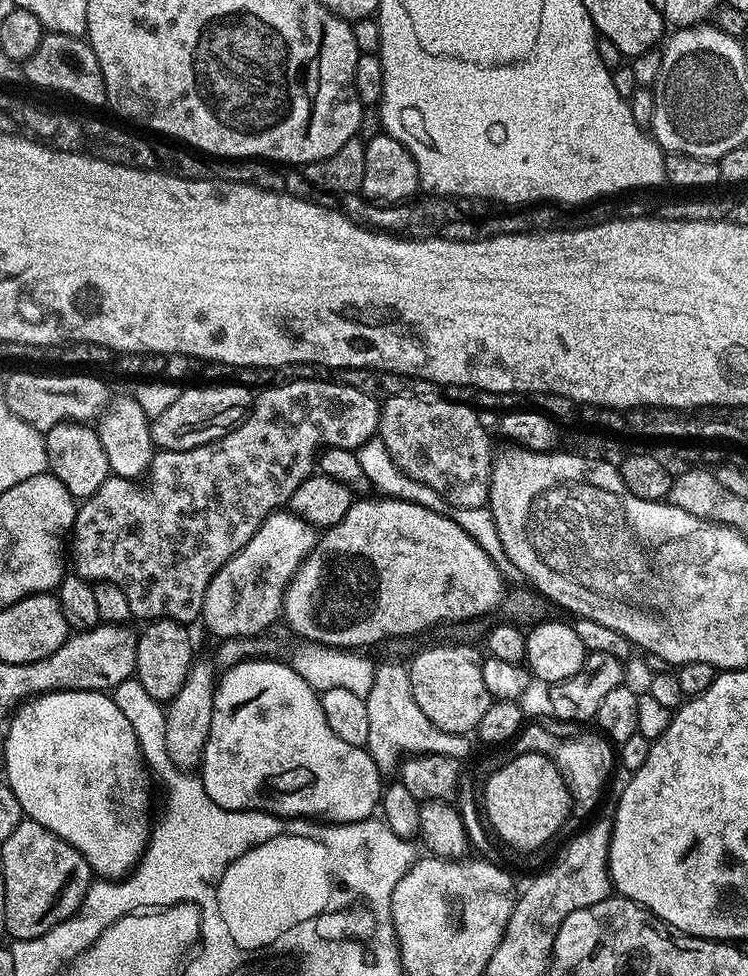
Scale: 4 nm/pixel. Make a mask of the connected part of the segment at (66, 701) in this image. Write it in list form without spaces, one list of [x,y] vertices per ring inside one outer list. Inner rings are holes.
[[[46,692],[24,700],[11,716],[4,736],[4,772],[8,789],[18,798],[25,817],[74,846],[97,877],[126,876],[139,864],[148,846],[150,772],[122,710],[111,695],[102,692]]]

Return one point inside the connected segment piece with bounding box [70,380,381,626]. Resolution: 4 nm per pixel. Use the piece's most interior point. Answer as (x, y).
(162, 548)

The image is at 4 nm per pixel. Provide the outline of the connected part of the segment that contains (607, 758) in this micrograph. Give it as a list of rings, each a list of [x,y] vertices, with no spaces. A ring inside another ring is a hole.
[[[528,722],[521,728],[519,736],[514,741],[515,751],[537,752],[554,762],[562,774],[562,778],[568,787],[568,793],[572,795],[572,806],[575,815],[591,817],[600,799],[604,796],[604,787],[608,784],[608,775],[614,768],[614,748],[603,735],[596,736],[559,736],[551,732],[540,722]]]

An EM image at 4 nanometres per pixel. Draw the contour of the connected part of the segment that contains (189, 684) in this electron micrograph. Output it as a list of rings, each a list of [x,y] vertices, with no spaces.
[[[193,659],[190,670],[186,674],[186,682],[182,682],[182,690],[178,690],[178,694],[174,694],[174,698],[166,704],[166,750],[168,757],[181,770],[195,769],[204,759],[204,743],[210,734],[210,718],[214,714],[214,694],[218,679],[217,665],[211,659],[208,660]]]

